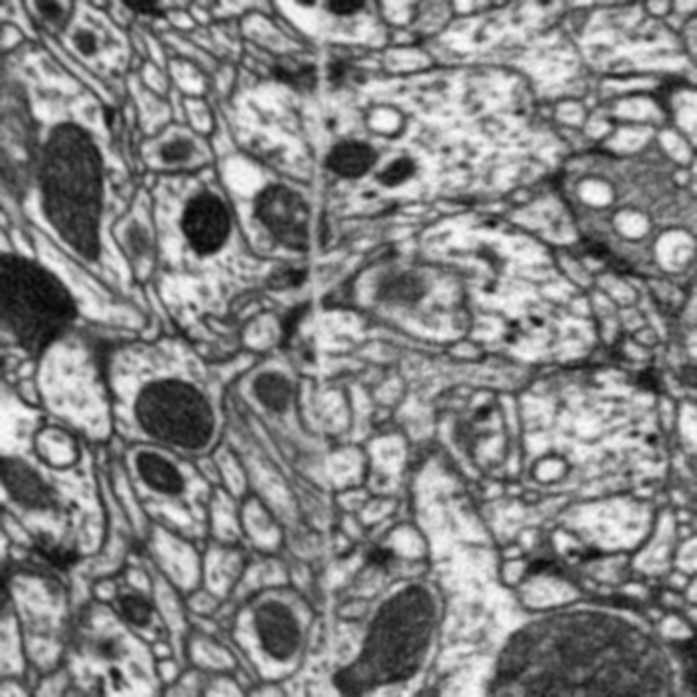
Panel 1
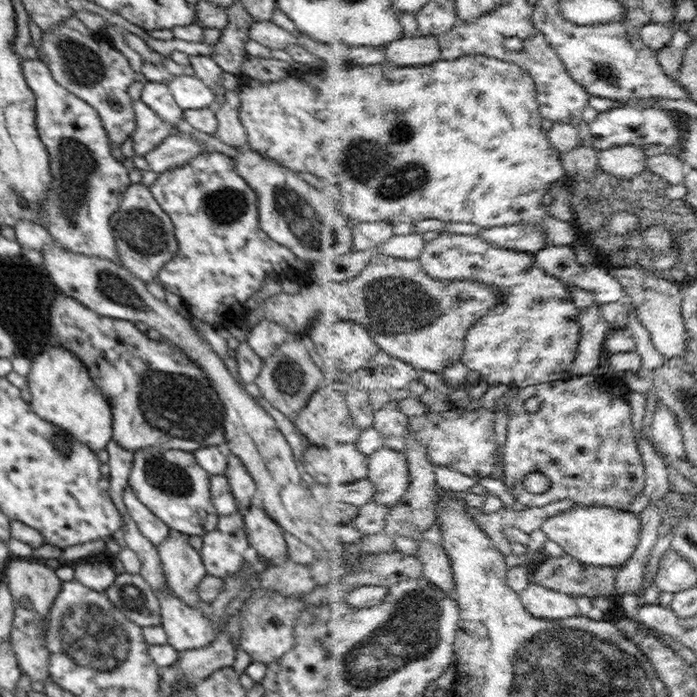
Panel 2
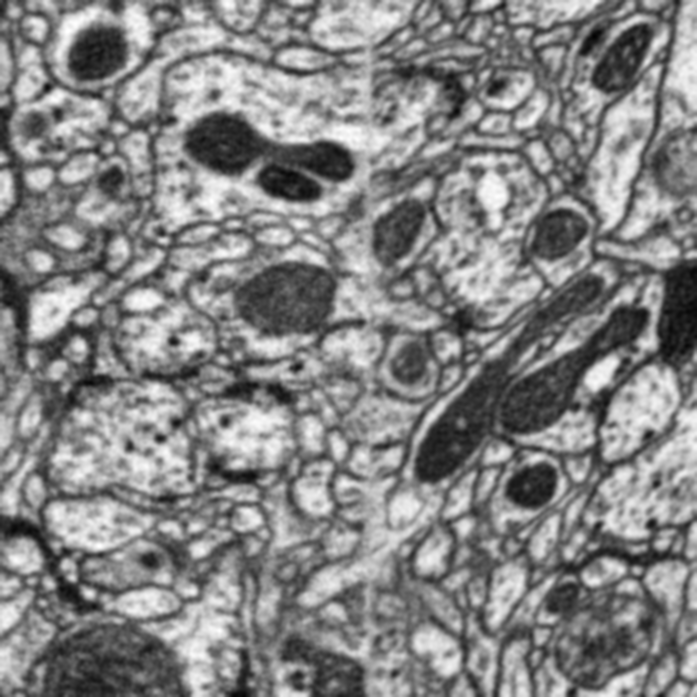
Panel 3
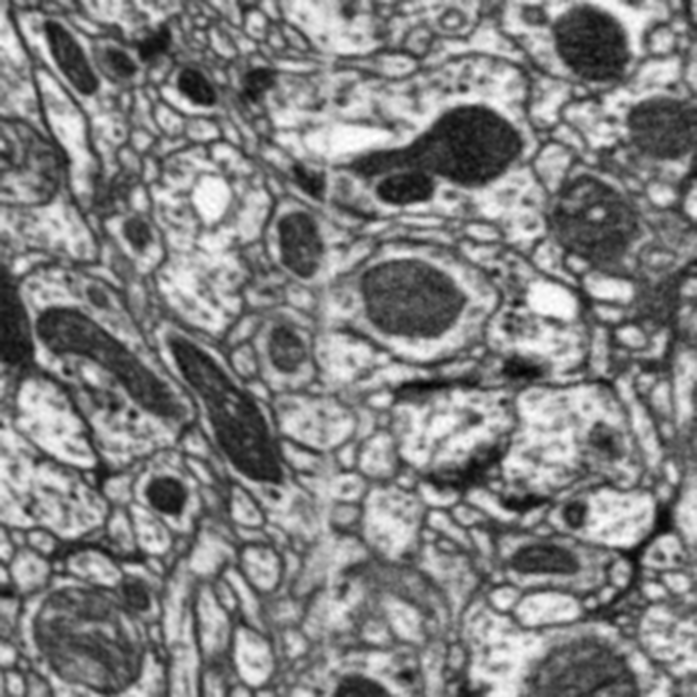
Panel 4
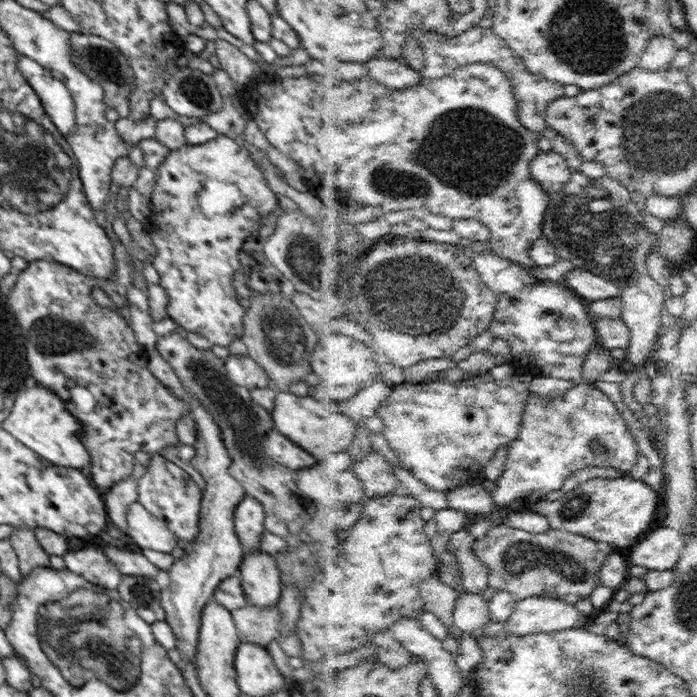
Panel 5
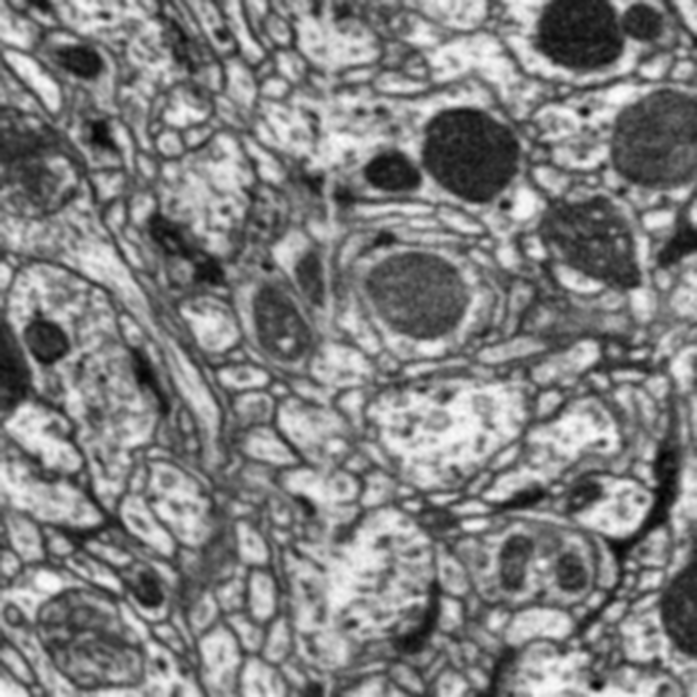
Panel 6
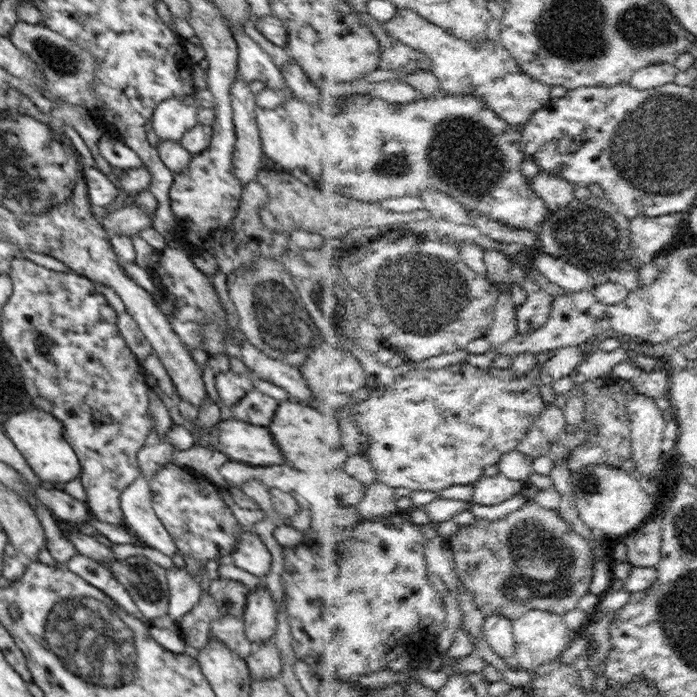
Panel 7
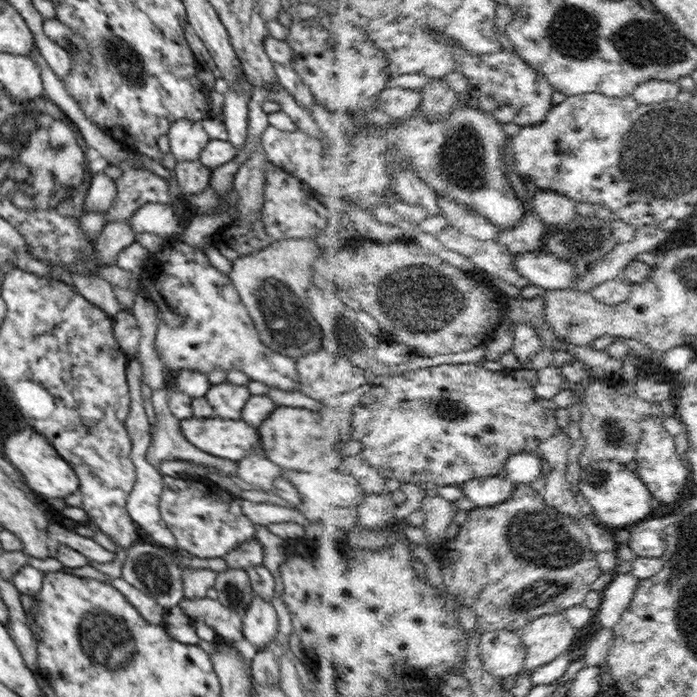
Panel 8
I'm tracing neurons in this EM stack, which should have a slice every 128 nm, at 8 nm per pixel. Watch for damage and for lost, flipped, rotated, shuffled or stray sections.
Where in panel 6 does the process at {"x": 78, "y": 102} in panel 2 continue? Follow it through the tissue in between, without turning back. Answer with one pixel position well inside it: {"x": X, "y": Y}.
{"x": 31, "y": 72}

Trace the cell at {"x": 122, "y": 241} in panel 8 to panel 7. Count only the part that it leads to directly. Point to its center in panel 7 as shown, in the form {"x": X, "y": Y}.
{"x": 131, "y": 220}

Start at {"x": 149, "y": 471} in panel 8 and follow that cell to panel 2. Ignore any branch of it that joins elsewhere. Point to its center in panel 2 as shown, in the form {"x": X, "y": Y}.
{"x": 150, "y": 526}

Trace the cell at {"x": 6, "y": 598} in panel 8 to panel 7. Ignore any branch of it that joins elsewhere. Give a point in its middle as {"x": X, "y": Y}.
{"x": 0, "y": 636}

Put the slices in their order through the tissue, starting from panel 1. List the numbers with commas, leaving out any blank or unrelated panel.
1, 2, 3, 4, 5, 6, 7, 8

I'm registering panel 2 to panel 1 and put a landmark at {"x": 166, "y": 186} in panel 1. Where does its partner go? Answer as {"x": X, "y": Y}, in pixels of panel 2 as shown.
{"x": 173, "y": 181}

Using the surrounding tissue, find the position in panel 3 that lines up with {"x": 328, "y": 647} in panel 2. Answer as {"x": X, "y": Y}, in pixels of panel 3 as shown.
{"x": 374, "y": 655}

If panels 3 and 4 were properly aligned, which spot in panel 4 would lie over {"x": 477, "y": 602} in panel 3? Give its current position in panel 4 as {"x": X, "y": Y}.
{"x": 219, "y": 602}

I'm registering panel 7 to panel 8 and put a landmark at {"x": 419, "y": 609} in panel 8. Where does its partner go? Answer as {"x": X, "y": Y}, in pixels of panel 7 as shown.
{"x": 421, "y": 593}

